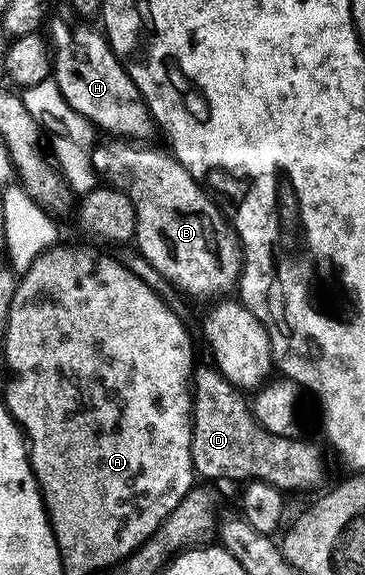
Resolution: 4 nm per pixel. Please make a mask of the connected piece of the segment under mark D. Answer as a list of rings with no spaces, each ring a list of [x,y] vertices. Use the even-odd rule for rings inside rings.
[[[197,366],[194,371],[194,394],[192,397],[192,470],[197,476],[200,475],[204,479],[240,479],[239,481],[255,481],[257,483],[269,483],[280,488],[285,493],[291,491],[304,491],[307,487],[316,487],[324,479],[324,455],[320,452],[320,447],[316,443],[307,443],[304,437],[287,439],[281,435],[270,433],[266,428],[262,427],[257,421],[256,416],[252,414],[252,408],[249,400],[243,399],[241,392],[229,383],[215,366],[209,367]]]

